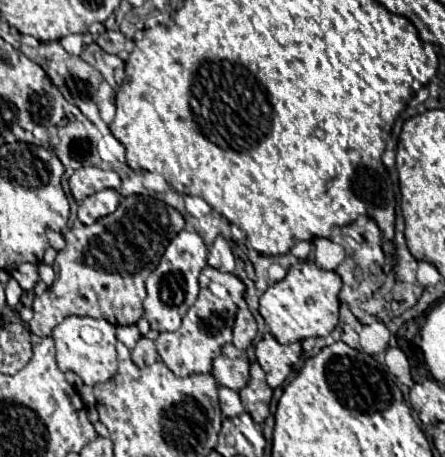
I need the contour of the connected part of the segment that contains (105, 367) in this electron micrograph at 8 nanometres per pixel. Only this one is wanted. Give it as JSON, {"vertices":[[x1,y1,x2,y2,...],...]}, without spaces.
{"vertices":[[67,317,53,329,53,341,57,349,57,363,63,371,77,373,85,385,93,387,97,383,109,381,117,373,117,351,115,351,115,325,105,319,93,317]]}

